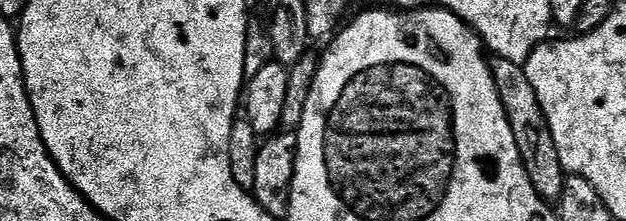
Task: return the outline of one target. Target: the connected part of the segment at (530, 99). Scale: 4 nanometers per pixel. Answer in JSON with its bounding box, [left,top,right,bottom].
[490,57,568,201]

